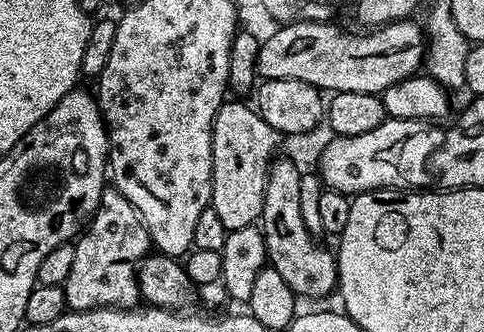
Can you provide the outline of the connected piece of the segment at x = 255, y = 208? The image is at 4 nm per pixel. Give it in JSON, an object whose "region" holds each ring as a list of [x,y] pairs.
{"region":[[[225,100],[216,113],[212,124],[212,200],[210,207],[218,211],[222,223],[227,229],[237,229],[247,225],[255,225],[260,220],[268,167],[274,160],[277,152],[276,144],[282,141],[281,134],[277,133],[270,123],[263,121],[251,104],[243,105],[240,101]]]}

